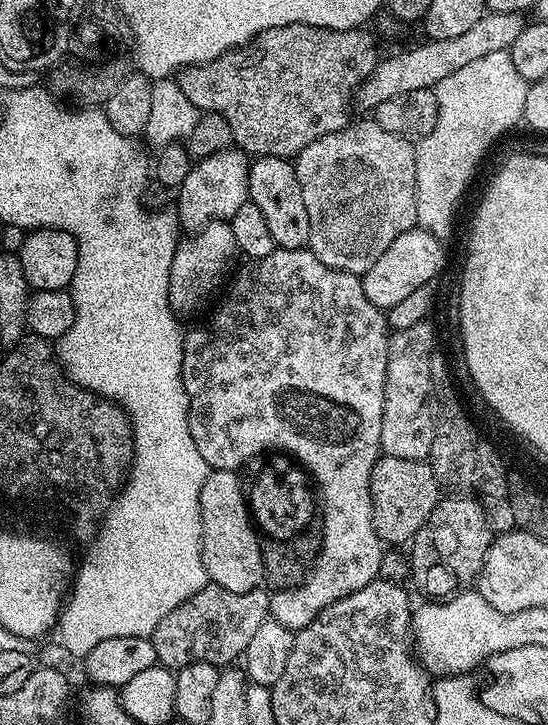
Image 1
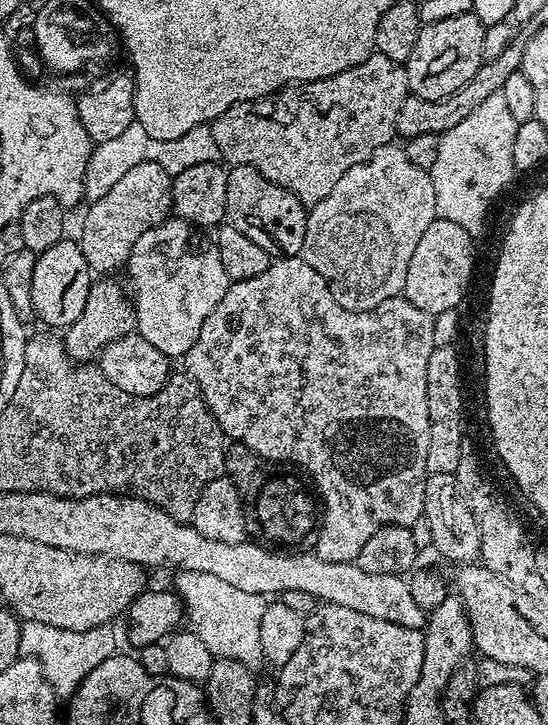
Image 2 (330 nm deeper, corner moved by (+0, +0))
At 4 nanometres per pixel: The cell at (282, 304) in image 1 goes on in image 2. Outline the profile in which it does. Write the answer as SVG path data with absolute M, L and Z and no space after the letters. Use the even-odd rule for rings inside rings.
M286 256L273 259L272 264L255 278L246 278L229 283L226 294L222 294L222 302L214 306L214 310L202 322L202 330L190 346L190 350L182 357L187 375L196 381L202 390L202 398L214 414L218 426L224 431L229 441L244 444L251 452L256 452L263 460L279 462L284 466L297 464L308 471L307 479L316 483L319 503L322 505L322 519L315 533L316 548L314 555L322 558L322 562L342 562L350 564L358 558L358 550L374 538L374 534L382 526L393 524L403 528L411 528L424 515L424 482L429 474L426 470L426 450L430 447L430 410L426 406L426 366L430 363L430 354L436 349L434 342L434 318L426 314L426 310L418 310L403 295L382 302L374 310L346 310L334 302L334 294L330 294L330 286L314 266L310 266L300 256Z

